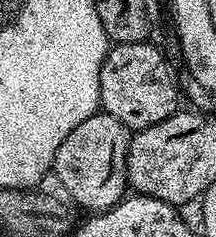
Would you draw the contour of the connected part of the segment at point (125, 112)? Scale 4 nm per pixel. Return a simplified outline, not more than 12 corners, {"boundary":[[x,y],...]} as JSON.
{"boundary":[[112,43],[99,103],[138,130],[177,111],[177,80],[151,45]]}

